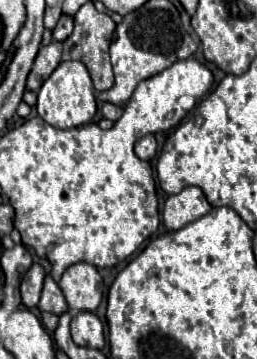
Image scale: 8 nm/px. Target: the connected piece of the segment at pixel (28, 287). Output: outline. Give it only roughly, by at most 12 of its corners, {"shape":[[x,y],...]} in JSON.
{"shape":[[33,264],[23,278],[21,298],[35,308],[43,290],[45,268]]}

